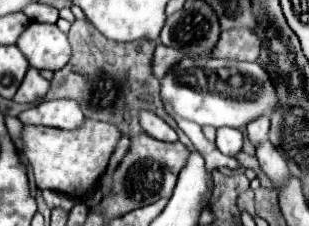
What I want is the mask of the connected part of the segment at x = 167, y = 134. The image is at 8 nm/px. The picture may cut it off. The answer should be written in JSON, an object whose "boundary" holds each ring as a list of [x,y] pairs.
{"boundary":[[[141,112],[141,124],[143,124],[143,130],[155,140],[163,140],[163,142],[177,140],[177,132],[153,112]]]}

